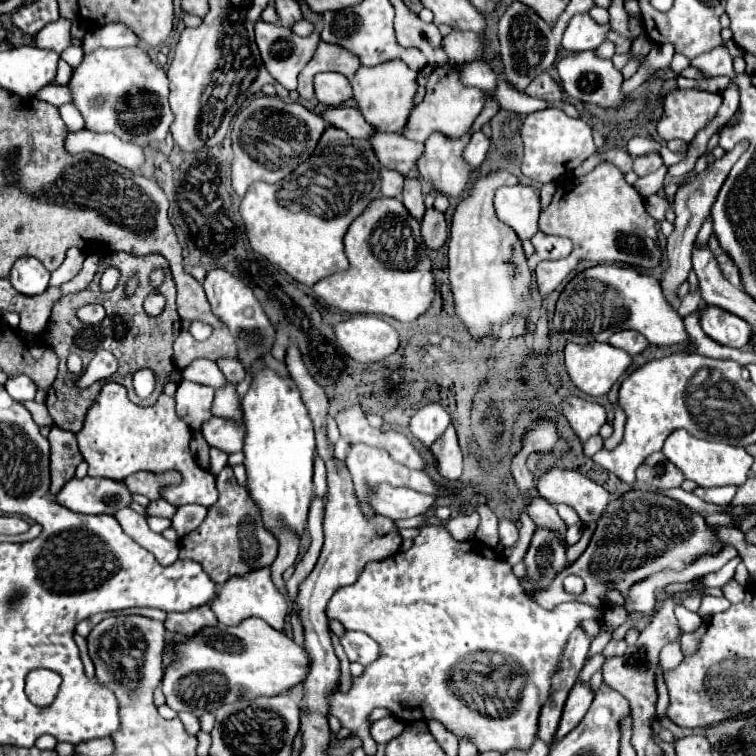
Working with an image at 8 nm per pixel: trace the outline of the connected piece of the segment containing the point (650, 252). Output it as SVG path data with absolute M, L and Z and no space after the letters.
M601 161L593 171L569 181L557 183L557 191L539 217L539 231L573 241L569 257L559 261L543 261L535 275L541 295L549 295L577 267L579 261L593 263L627 263L651 269L659 263L661 249L657 243L655 219L647 213L643 197L629 185L623 173L609 161Z

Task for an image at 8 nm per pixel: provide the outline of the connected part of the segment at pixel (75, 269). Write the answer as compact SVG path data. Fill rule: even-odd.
M71 247L71 249L67 251L67 257L65 257L63 265L61 265L57 271L51 273L49 287L51 287L51 285L53 285L53 287L55 287L55 285L61 285L61 283L73 279L73 277L81 271L83 261L85 261L85 253L83 253L81 249L77 249L77 247Z

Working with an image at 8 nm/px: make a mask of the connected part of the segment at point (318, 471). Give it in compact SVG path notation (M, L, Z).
M319 455L315 457L315 493L325 495L325 463Z

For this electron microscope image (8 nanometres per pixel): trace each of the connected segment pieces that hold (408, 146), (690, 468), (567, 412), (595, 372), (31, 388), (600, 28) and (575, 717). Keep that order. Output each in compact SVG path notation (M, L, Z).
M377 133L369 139L377 151L381 165L399 173L409 173L417 169L417 161L425 151L423 143L403 137L401 133Z
M677 429L663 445L665 457L675 463L687 479L695 481L699 487L723 487L723 485L743 485L747 481L753 457L743 447L731 447L715 441L705 441L689 435L685 429Z
M565 397L561 401L561 411L567 417L569 427L579 437L581 443L585 443L589 437L597 435L599 429L607 423L605 409L595 401L585 401L579 397Z
M567 343L565 347L565 365L571 381L593 397L607 395L631 363L633 357L609 343L593 343L589 347Z
M19 375L19 377L11 377L5 383L7 393L15 399L15 401L27 401L33 399L37 393L37 385L33 379L29 379L27 375Z
M579 13L573 15L565 33L563 33L563 49L569 53L597 49L607 35L609 27L595 23L589 15Z
M577 679L577 683L573 685L573 689L569 693L569 699L565 703L565 711L563 711L563 717L561 717L555 741L563 739L571 729L575 729L579 725L579 721L585 717L585 713L591 707L591 703L593 703L593 689L591 689L591 685L581 681L581 679Z

